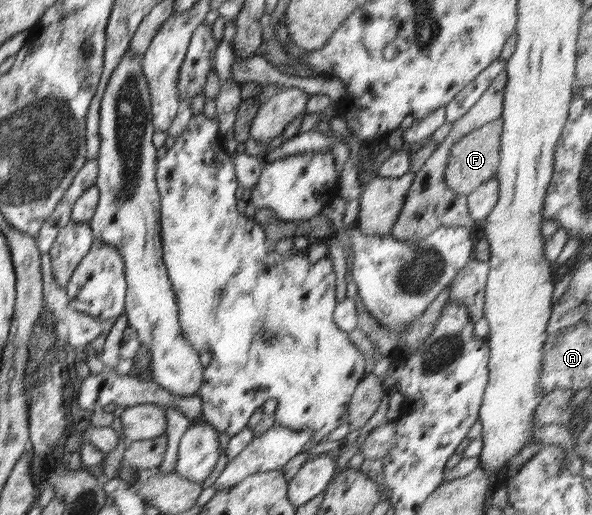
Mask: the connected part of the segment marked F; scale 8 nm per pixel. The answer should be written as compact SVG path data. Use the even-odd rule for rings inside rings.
M500 117L470 131L458 142L452 145L451 153L447 161L447 168L444 171L447 187L455 193L468 196L482 183L494 177L499 169L500 135L503 127L503 120Z

